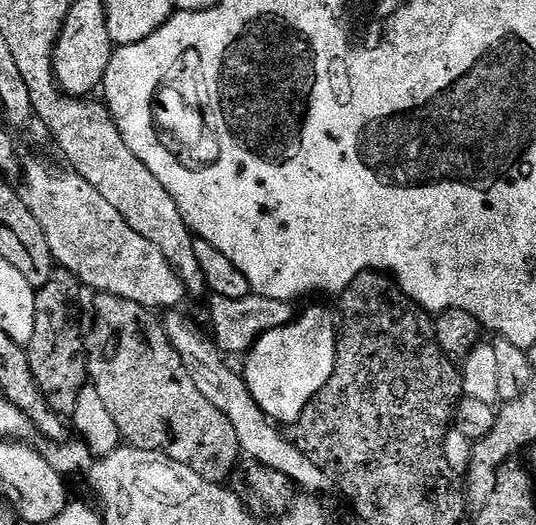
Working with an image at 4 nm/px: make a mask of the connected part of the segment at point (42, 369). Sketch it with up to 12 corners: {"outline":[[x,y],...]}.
{"outline":[[66,270],[35,296],[31,376],[71,416],[89,382],[81,282]]}

